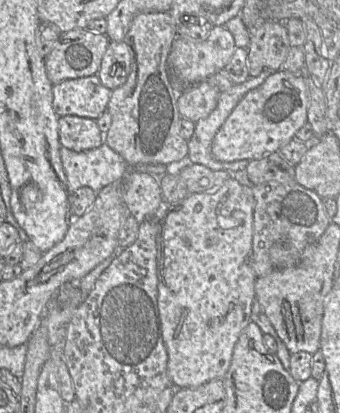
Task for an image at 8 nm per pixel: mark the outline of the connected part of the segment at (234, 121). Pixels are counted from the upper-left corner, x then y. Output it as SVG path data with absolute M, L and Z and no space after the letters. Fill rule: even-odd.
M282 69L275 71L239 101L216 133L212 143L212 155L218 161L233 162L261 159L278 152L307 122L307 107L304 76Z

